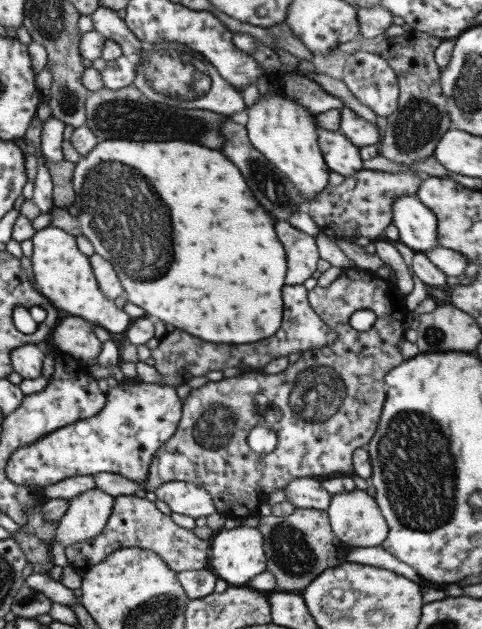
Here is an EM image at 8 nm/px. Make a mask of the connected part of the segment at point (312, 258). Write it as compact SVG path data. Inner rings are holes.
M287 221L277 222L275 226L279 240L285 246L287 257L287 278L289 286L303 285L305 280L313 276L319 262L319 250L315 243L316 237L301 232Z

